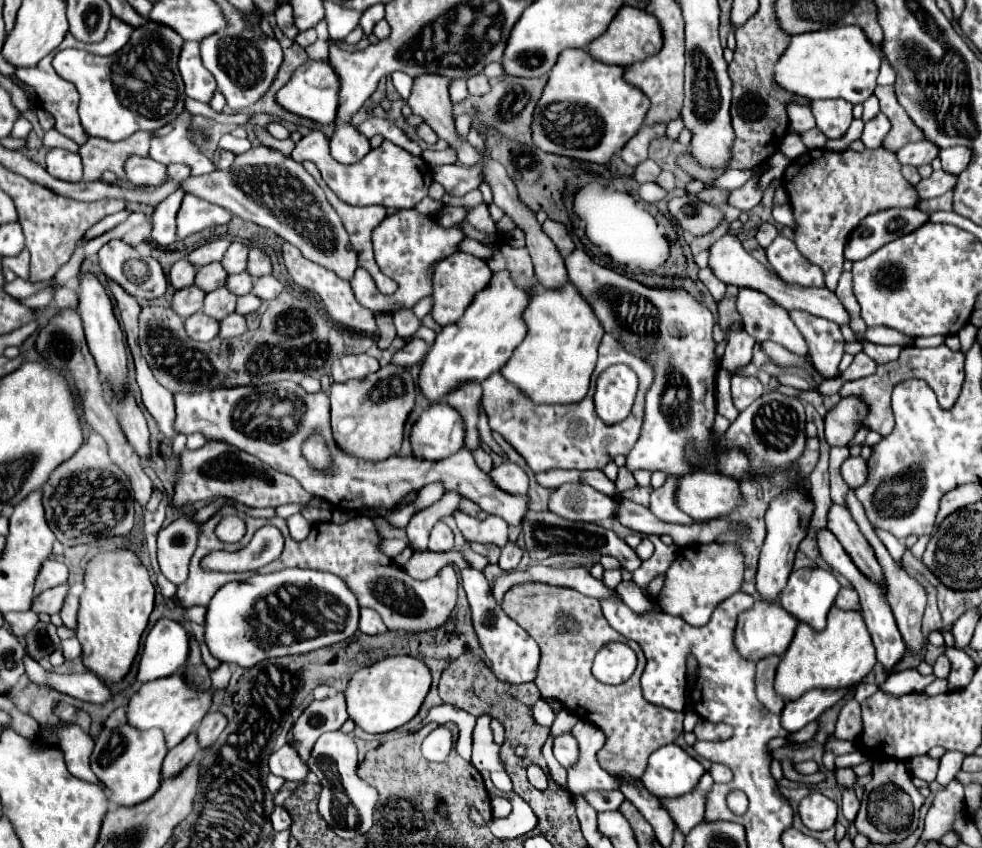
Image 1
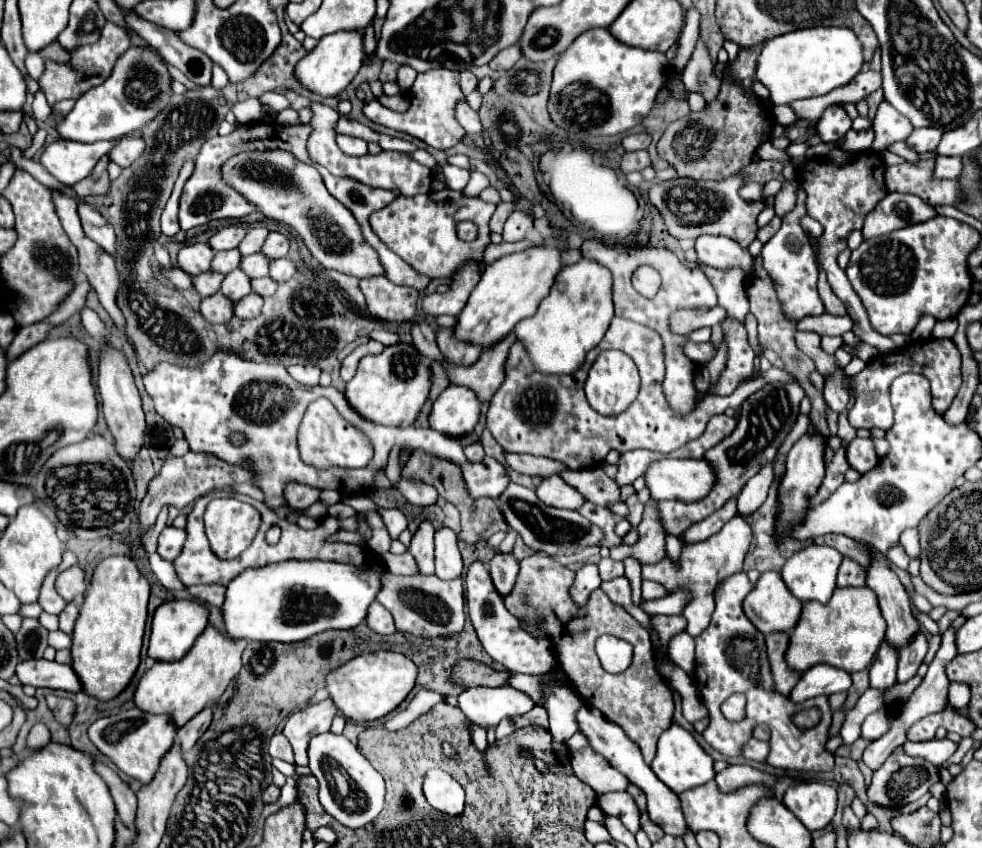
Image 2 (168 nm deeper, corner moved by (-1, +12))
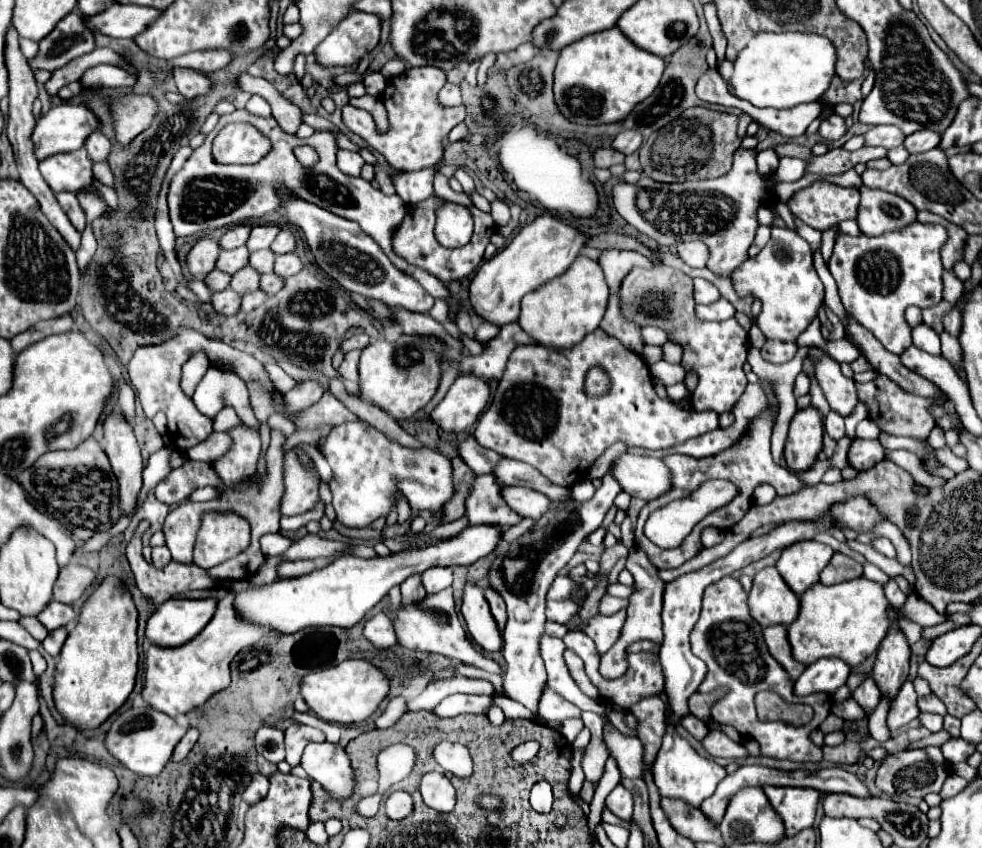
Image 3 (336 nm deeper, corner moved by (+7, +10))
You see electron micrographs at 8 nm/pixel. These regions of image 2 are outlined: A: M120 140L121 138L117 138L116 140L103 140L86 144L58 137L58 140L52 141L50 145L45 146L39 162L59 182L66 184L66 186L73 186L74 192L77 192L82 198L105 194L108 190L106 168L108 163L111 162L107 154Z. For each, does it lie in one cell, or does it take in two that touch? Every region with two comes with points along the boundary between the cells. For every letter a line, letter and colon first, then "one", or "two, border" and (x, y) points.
A: two, border (106, 154), (89, 171), (74, 186)

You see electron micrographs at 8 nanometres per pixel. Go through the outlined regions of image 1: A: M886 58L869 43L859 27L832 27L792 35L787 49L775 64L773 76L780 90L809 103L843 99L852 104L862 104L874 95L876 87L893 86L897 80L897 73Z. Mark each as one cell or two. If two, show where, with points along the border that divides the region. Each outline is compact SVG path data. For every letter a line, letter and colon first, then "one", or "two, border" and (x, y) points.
A: two, border (882, 55), (875, 79), (877, 86)

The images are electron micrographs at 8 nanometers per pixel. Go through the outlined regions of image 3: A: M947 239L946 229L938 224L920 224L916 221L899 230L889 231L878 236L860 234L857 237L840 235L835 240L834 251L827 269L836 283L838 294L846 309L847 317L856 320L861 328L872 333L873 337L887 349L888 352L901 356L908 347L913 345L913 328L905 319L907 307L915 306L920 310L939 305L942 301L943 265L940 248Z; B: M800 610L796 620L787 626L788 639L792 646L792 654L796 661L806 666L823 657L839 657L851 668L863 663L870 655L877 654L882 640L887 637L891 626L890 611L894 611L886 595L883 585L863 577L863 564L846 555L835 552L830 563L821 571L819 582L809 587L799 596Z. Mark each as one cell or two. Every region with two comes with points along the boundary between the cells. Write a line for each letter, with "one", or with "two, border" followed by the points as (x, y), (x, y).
A: one
B: two, border (862, 576), (843, 580), (835, 584), (818, 582)

